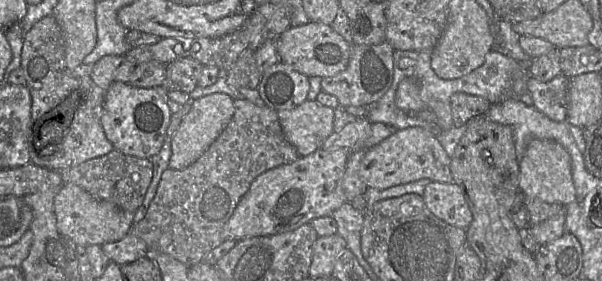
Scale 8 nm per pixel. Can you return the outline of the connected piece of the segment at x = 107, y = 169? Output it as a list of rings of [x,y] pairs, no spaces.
[[[116,149],[75,166],[64,173],[64,183],[73,183],[98,200],[109,201],[122,210],[136,212],[153,178],[153,164],[148,158],[124,154]]]

